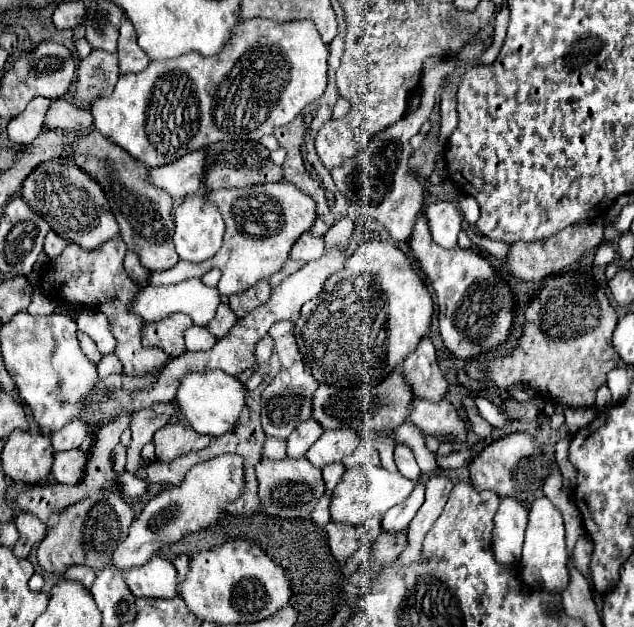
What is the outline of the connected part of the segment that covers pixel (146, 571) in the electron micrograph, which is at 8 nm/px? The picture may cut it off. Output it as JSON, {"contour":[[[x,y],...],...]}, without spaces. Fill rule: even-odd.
{"contour":[[[151,558],[143,566],[123,570],[125,582],[137,598],[175,598],[177,570],[169,558]]]}

